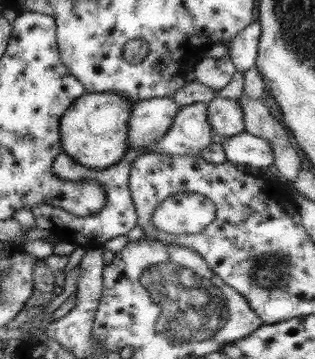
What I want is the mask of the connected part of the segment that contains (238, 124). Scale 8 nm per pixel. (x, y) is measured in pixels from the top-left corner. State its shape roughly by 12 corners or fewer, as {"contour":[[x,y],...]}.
{"contour":[[235,99],[206,103],[207,123],[224,139],[244,131]]}

